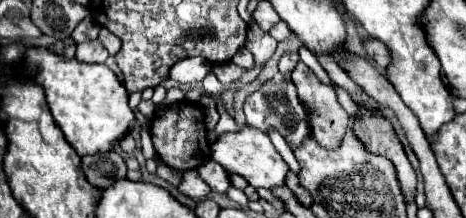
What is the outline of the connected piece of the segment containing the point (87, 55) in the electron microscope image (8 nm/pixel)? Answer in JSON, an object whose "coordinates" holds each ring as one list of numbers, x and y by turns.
{"coordinates":[[90,40,90,42,76,46,76,60,78,62,102,64,102,62,106,62,106,58,108,58,108,50,98,40]]}

